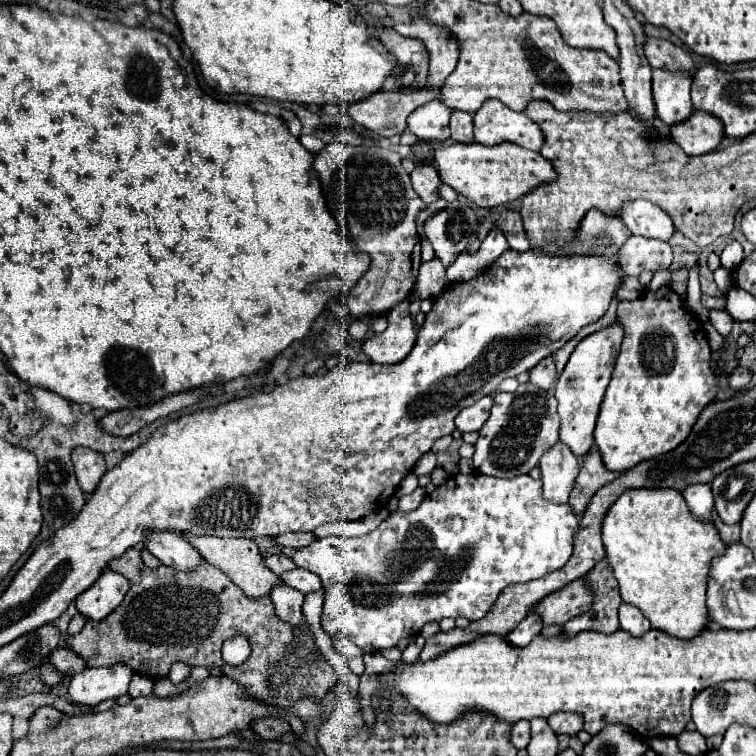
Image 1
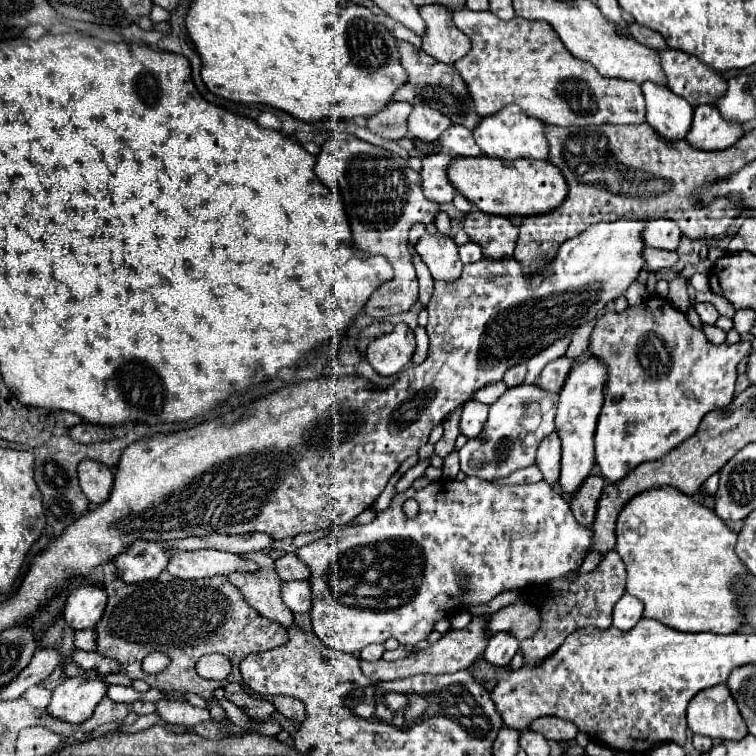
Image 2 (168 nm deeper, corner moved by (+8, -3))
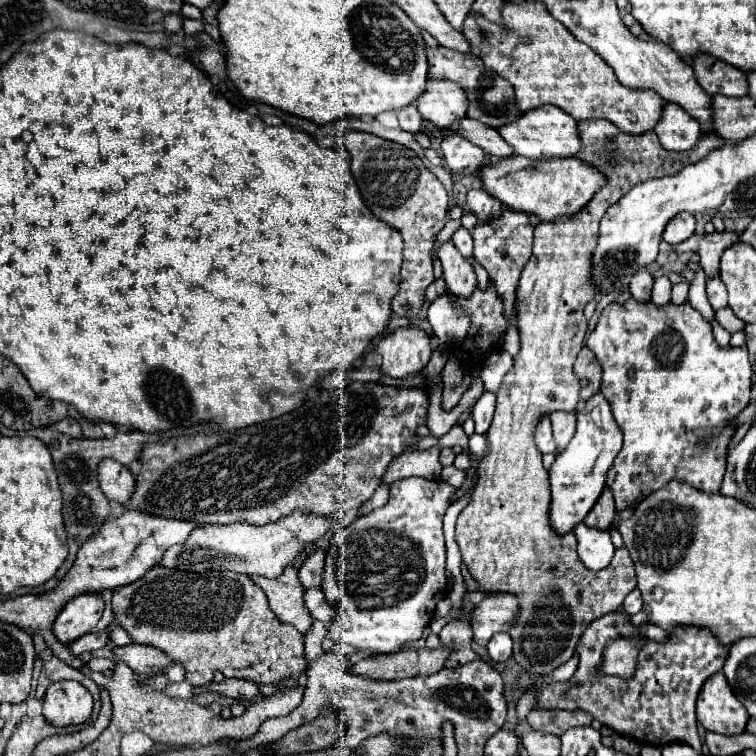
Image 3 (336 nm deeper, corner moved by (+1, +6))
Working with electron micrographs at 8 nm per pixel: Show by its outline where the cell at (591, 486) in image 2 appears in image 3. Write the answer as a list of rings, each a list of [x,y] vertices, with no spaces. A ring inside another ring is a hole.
[[[605,489],[599,497],[599,501],[595,503],[595,507],[591,509],[591,513],[585,517],[585,523],[589,527],[597,527],[597,529],[609,529],[611,523],[615,519],[615,503],[613,503],[613,493],[609,489]]]

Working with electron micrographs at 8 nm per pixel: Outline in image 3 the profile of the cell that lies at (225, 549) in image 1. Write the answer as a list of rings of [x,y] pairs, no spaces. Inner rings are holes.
[[[285,569],[277,579],[265,579],[259,575],[251,577],[267,595],[269,607],[281,623],[295,625],[299,633],[307,633],[313,625],[313,619],[303,603],[303,585],[297,579],[297,569]]]

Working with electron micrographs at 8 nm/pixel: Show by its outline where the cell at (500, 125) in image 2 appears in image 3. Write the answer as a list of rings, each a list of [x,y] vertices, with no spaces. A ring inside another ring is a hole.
[[[543,105],[533,111],[527,111],[523,117],[517,121],[499,127],[501,137],[513,147],[515,155],[539,161],[539,159],[555,159],[555,157],[573,157],[581,149],[581,139],[579,139],[579,129],[577,121],[569,117],[559,107],[553,105]]]

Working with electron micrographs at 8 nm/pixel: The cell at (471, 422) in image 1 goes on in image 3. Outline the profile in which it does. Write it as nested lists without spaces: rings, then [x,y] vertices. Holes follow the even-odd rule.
[[[485,391],[473,407],[473,419],[475,419],[477,433],[487,433],[487,429],[491,427],[491,421],[493,421],[493,411],[495,411],[495,395]]]

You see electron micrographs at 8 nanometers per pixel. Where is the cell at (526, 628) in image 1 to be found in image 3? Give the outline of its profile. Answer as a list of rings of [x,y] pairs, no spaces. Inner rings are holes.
[[[497,633],[487,643],[487,653],[489,653],[491,661],[503,663],[511,657],[511,647],[513,647],[513,641],[511,641],[509,633]]]

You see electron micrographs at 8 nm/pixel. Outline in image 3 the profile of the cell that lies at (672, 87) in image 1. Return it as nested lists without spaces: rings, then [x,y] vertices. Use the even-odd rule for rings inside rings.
[[[667,103],[655,133],[667,151],[689,151],[701,137],[701,127],[679,105]]]

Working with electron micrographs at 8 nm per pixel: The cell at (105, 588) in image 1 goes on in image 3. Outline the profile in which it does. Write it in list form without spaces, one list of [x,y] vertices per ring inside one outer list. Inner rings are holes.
[[[83,593],[73,597],[57,615],[53,623],[53,633],[59,643],[69,645],[81,635],[89,633],[103,615],[103,599],[99,595]]]

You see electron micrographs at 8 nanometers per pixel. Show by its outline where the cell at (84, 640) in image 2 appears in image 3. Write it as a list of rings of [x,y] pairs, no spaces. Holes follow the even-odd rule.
[[[113,625],[113,629],[111,629],[111,643],[123,647],[123,645],[129,645],[129,643],[135,643],[135,641],[121,629],[121,625],[119,627]]]

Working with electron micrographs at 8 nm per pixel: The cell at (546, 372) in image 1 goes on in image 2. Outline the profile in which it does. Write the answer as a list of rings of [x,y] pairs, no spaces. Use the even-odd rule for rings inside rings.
[[[558,358],[558,360],[552,360],[552,362],[548,362],[544,368],[542,368],[542,372],[538,374],[538,378],[536,378],[536,386],[540,386],[542,390],[546,390],[546,392],[558,392],[560,388],[562,388],[562,384],[564,384],[564,380],[566,380],[566,374],[568,374],[568,370],[572,368],[572,360],[570,358]]]

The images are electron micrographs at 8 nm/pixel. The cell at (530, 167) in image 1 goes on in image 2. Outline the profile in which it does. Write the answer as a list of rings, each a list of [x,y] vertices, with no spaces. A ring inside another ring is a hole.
[[[456,156],[446,170],[450,184],[460,192],[470,204],[488,214],[502,216],[530,216],[546,214],[562,204],[566,198],[566,180],[560,170],[546,160],[528,160],[518,158],[514,162],[502,162],[502,158],[478,156],[462,158]]]

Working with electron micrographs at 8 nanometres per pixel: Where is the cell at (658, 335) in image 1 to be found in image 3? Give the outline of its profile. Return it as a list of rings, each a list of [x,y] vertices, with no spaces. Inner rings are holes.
[[[629,299],[625,305],[611,303],[589,335],[587,347],[603,365],[601,393],[611,403],[615,421],[625,435],[623,449],[607,473],[607,487],[615,497],[617,513],[633,507],[671,479],[687,481],[707,493],[717,493],[725,473],[727,445],[735,435],[735,419],[751,401],[753,369],[745,347],[719,347],[711,325],[689,303],[667,303],[659,307],[651,301],[639,303],[635,299]]]

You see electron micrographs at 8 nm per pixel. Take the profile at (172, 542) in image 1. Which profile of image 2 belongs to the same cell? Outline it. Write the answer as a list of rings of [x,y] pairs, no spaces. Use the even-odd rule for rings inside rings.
[[[178,550],[176,556],[168,560],[166,568],[172,576],[194,580],[194,578],[208,578],[216,574],[230,574],[230,572],[252,572],[256,566],[238,554],[218,552],[218,550]]]

